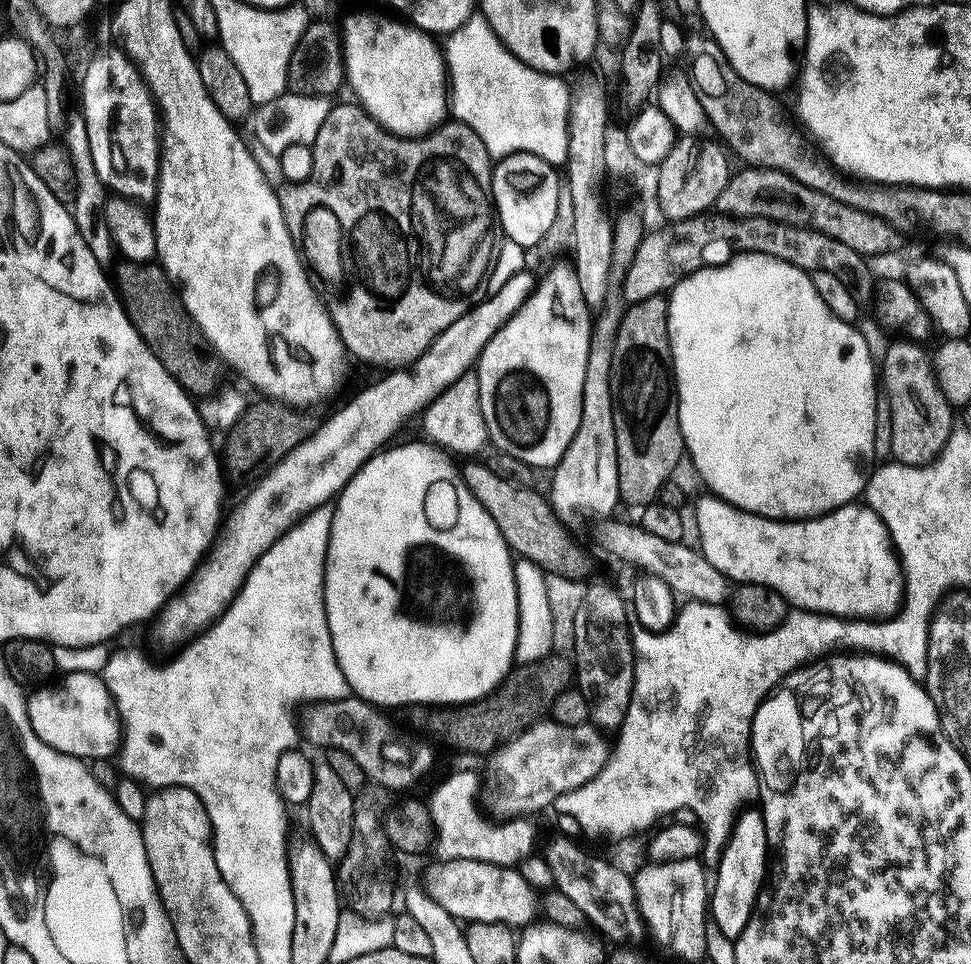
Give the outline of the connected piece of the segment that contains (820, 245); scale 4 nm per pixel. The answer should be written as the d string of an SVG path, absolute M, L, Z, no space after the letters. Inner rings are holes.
M766 218L736 219L736 228L732 232L732 242L726 242L724 246L730 248L732 257L737 255L738 246L742 246L744 252L767 252L768 255L778 258L782 262L790 262L790 266L798 266L803 272L809 274L818 270L826 270L826 274L834 274L834 278L840 279L845 284L846 290L850 290L850 294L854 294L854 302L861 306L871 305L876 299L878 280L877 277L872 277L872 272L868 269L869 261L865 257L860 256L858 250L850 250L850 246L845 246L843 242L838 242L838 238L830 238L821 232L811 232L809 228L790 226L789 224L774 222Z

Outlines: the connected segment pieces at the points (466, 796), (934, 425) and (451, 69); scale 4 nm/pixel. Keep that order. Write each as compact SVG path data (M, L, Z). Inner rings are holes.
M456 772L448 776L432 792L432 797L427 797L428 813L434 829L434 846L441 857L441 861L448 860L477 860L487 864L502 864L505 866L516 866L533 855L532 847L536 844L536 828L528 820L508 820L505 824L495 824L487 820L480 813L476 805L476 776L472 772Z
M911 338L896 340L884 352L882 396L888 399L888 432L892 435L891 459L915 468L932 463L952 437L953 405L942 392L933 367L933 357L923 343Z
M474 14L463 26L447 37L448 49L442 56L446 61L446 76L450 81L450 112L459 123L470 126L482 138L486 150L493 158L513 156L516 152L529 152L547 164L560 166L568 159L570 135L570 97L568 85L559 75L539 72L526 66L514 53L509 52L488 25L482 14Z

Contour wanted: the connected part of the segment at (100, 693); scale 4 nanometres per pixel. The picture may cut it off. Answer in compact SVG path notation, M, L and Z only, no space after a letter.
M69 671L64 677L61 684L37 687L33 691L36 693L27 697L28 718L34 734L46 746L67 756L78 756L85 762L100 760L111 752L113 755L120 747L122 725L103 679L95 672L77 671Z

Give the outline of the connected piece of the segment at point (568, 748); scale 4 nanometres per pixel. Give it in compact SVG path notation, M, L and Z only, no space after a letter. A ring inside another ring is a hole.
M551 718L545 719L491 753L496 780L504 787L505 794L524 808L555 805L559 796L590 782L606 766L610 740L608 744L604 736L607 735L591 722L560 725Z

